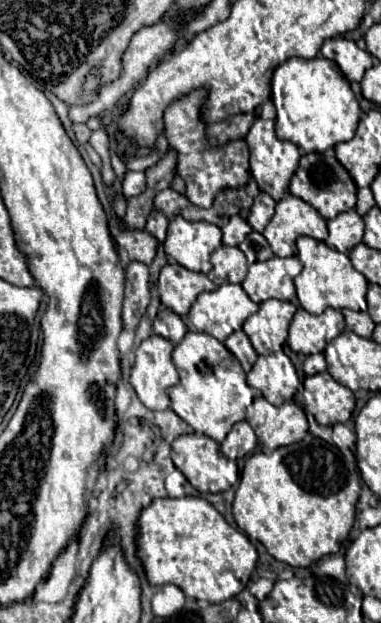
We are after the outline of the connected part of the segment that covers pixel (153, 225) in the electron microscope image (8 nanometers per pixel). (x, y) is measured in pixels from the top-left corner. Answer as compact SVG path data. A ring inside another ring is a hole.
M151 212L147 218L145 230L151 232L159 242L163 242L167 236L167 224L169 224L169 218L163 212Z

